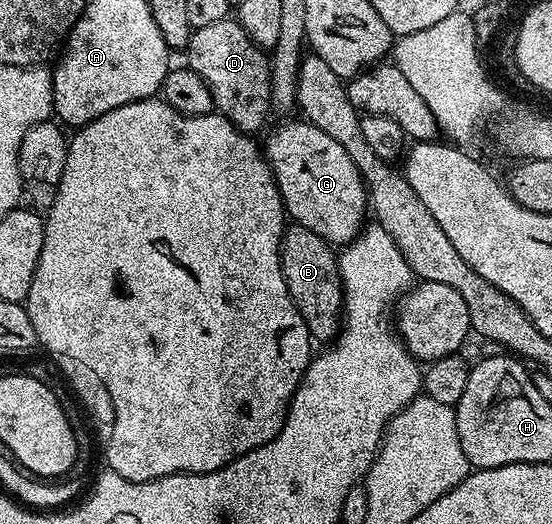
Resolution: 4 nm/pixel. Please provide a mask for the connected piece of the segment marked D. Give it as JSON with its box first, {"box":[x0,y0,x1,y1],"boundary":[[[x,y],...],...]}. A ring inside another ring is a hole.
{"box":[186,17,272,136],"boundary":[[[231,17],[218,20],[218,24],[206,24],[206,28],[195,28],[188,38],[186,55],[187,69],[198,72],[212,93],[212,105],[224,118],[230,119],[238,129],[249,136],[259,135],[270,111],[272,80],[270,77],[270,58],[261,47],[253,42],[251,36]]]}

